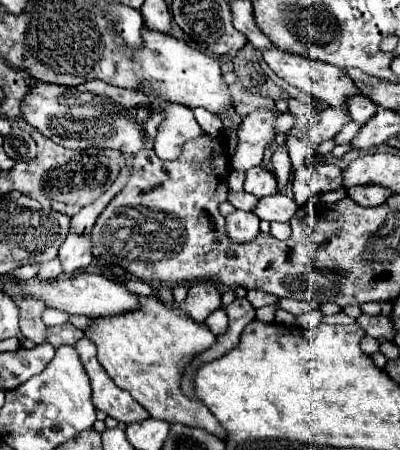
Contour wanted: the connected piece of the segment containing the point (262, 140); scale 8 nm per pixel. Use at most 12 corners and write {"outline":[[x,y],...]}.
{"outline":[[257,108],[241,118],[233,170],[263,162],[275,144],[277,110]]}

